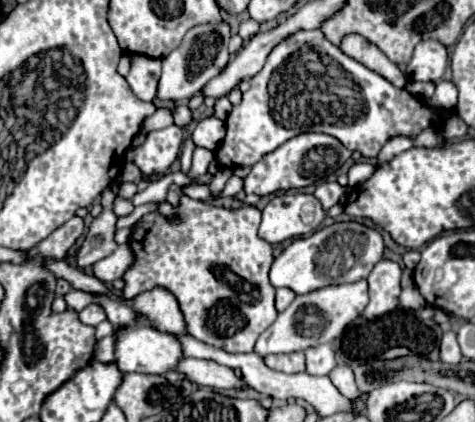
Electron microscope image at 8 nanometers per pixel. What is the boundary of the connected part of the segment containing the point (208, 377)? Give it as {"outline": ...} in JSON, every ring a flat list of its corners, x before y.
{"outline":[[180,359,176,373,182,373,188,381,200,385,200,387,212,387,212,389,236,389,244,385,242,379,234,375,232,369,226,369,224,365,218,365,214,361,202,361,202,359]]}

